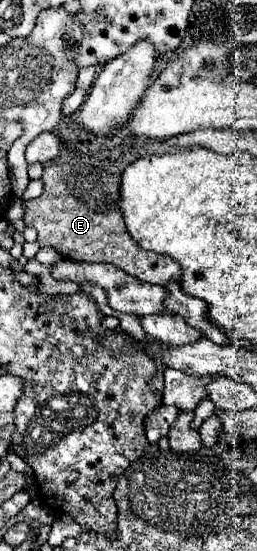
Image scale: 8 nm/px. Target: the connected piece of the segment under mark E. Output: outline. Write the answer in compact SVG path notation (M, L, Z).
M48 164L42 172L44 192L34 200L24 200L24 222L36 228L40 248L50 246L62 258L78 262L106 262L122 268L138 280L166 284L180 280L180 266L166 256L146 252L130 238L120 214L120 176L86 164Z

